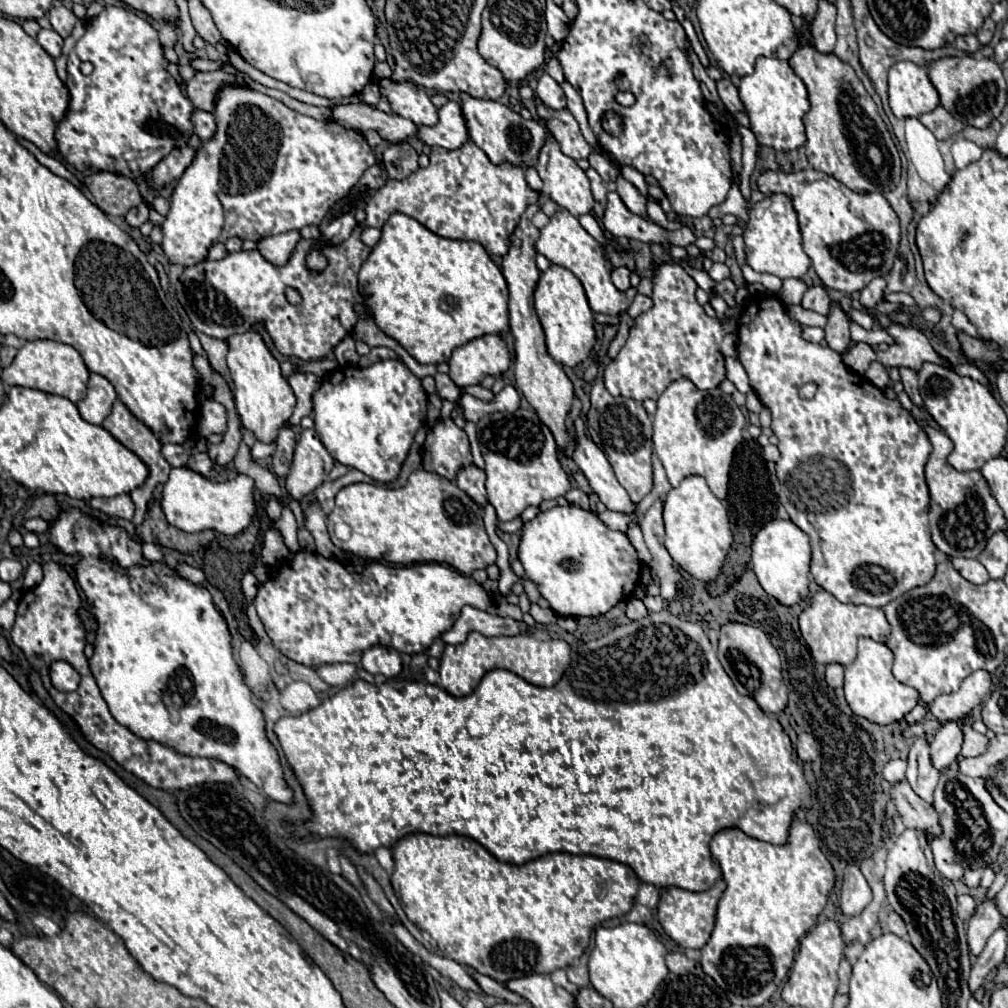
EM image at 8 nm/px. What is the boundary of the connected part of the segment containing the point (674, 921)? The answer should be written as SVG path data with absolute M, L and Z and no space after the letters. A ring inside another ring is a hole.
M717 879L717 883L701 893L695 891L685 891L679 887L667 887L661 889L661 899L659 899L659 907L657 907L657 917L659 923L663 927L663 931L679 945L683 945L685 949L701 949L707 941L709 935L713 931L713 923L715 923L715 913L717 913L717 903L721 899L725 891L725 881Z

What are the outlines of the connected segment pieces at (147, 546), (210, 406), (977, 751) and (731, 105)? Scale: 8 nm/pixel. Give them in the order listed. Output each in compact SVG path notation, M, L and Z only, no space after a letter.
M144 543L142 545L143 556L147 560L161 560L163 557L163 553L161 550L161 546L155 543Z
M207 399L201 407L201 415L199 415L199 431L207 435L211 433L225 433L227 427L227 409L213 399Z
M967 723L961 725L961 731L963 731L961 757L977 757L977 755L981 755L981 751L985 751L985 747L987 747L987 737L973 731L973 727L967 725Z
M719 79L719 81L717 81L717 91L719 91L721 101L727 105L727 109L729 109L731 113L743 111L743 103L741 103L741 99L739 99L739 91L737 91L737 87L735 87L729 79Z

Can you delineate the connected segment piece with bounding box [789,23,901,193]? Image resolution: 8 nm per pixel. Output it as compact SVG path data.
M811 25L799 29L801 43L791 55L791 69L803 79L809 93L809 111L803 117L807 129L805 153L813 169L823 171L853 191L891 191L901 177L901 161L895 143L877 113L877 105L863 83L835 53L819 53L811 41Z

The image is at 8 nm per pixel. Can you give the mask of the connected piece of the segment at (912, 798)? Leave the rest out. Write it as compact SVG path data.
M905 779L895 783L889 789L889 795L893 799L899 821L905 827L917 827L917 829L925 831L925 835L929 839L933 839L935 835L941 833L935 809L925 807L925 803L921 803L921 799L917 799L917 795L913 795L913 789L909 787L909 783Z

